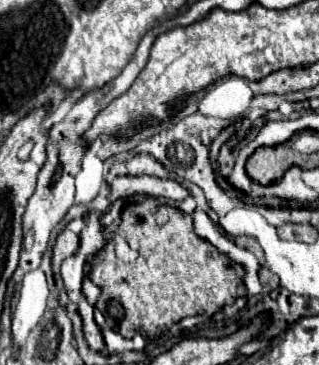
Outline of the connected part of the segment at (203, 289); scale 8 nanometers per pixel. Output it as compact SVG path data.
M148 201L128 205L116 235L126 239L136 253L136 259L124 263L114 257L114 249L110 249L114 243L110 241L92 259L90 279L100 287L102 299L108 303L106 317L110 327L126 339L136 333L146 339L160 337L184 317L212 317L226 303L232 305L238 297L247 295L243 283L244 268L232 263L212 243L200 239L192 229L192 217L180 209L170 207L170 219L160 227L148 213Z

